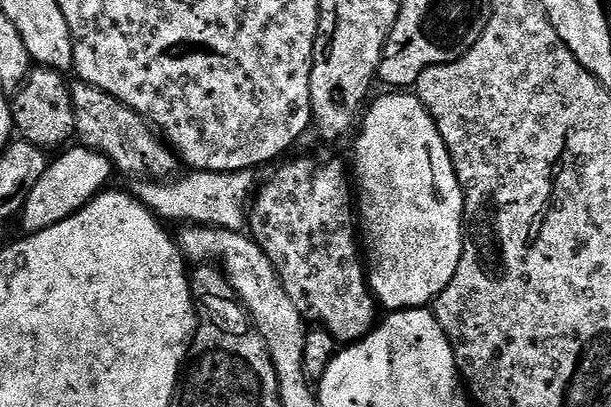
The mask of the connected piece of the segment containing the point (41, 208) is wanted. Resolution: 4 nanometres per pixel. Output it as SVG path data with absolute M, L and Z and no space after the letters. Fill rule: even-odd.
M75 145L67 150L62 152L64 155L60 159L52 158L48 162L47 171L41 177L41 181L33 185L21 212L24 232L44 231L65 221L70 215L77 214L110 184L107 182L111 179L113 163L106 155L82 145ZM71 149L72 151L67 151Z

